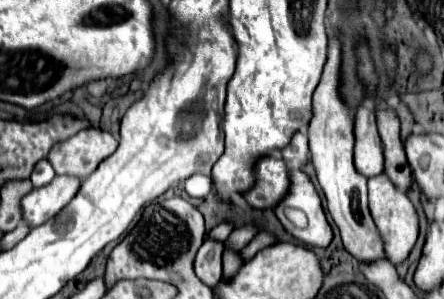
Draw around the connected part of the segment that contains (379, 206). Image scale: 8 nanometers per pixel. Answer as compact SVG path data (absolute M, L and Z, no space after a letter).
M384 173L380 177L368 179L368 199L370 199L372 219L380 231L382 241L384 241L386 257L392 265L398 267L408 259L408 255L418 239L418 215L416 215L410 199Z

